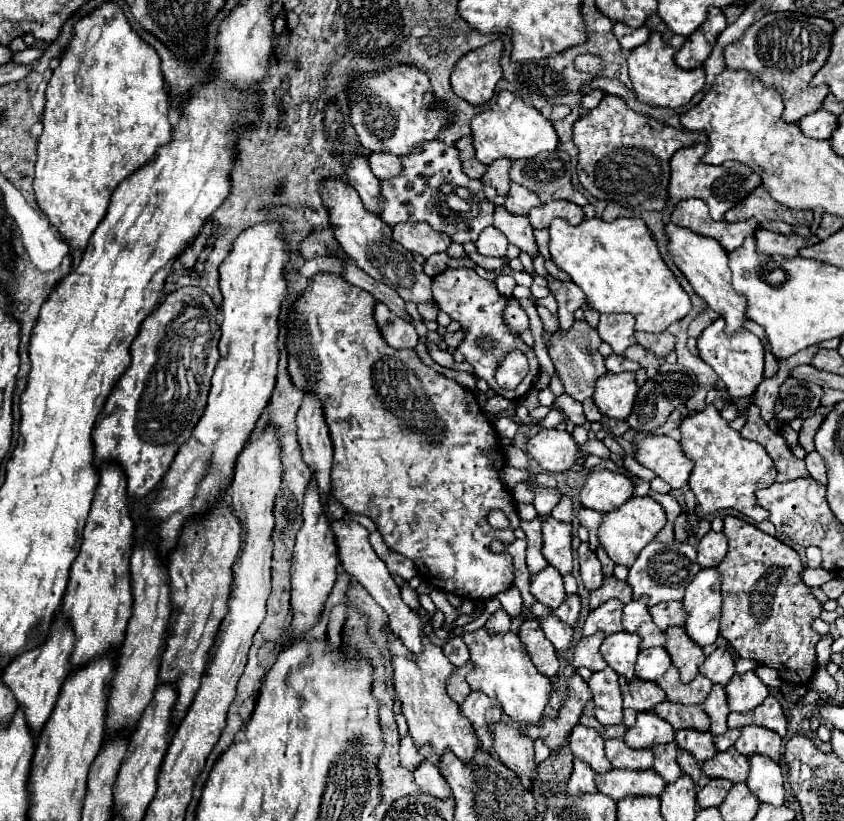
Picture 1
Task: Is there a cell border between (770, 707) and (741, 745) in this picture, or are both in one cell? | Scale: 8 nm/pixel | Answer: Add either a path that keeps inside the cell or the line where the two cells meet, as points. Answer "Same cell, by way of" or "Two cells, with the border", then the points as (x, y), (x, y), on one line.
Two cells, with the border (742, 729), (744, 726), (747, 725), (758, 725), (761, 727), (765, 726), (765, 729), (773, 730), (773, 733), (779, 734), (781, 737), (783, 737)

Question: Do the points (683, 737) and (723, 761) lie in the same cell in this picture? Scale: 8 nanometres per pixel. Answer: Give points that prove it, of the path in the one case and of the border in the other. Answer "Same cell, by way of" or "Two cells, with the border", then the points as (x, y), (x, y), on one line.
Two cells, with the border (701, 763), (708, 761), (710, 758), (713, 758), (714, 756), (716, 756), (716, 754), (718, 754), (719, 751)

